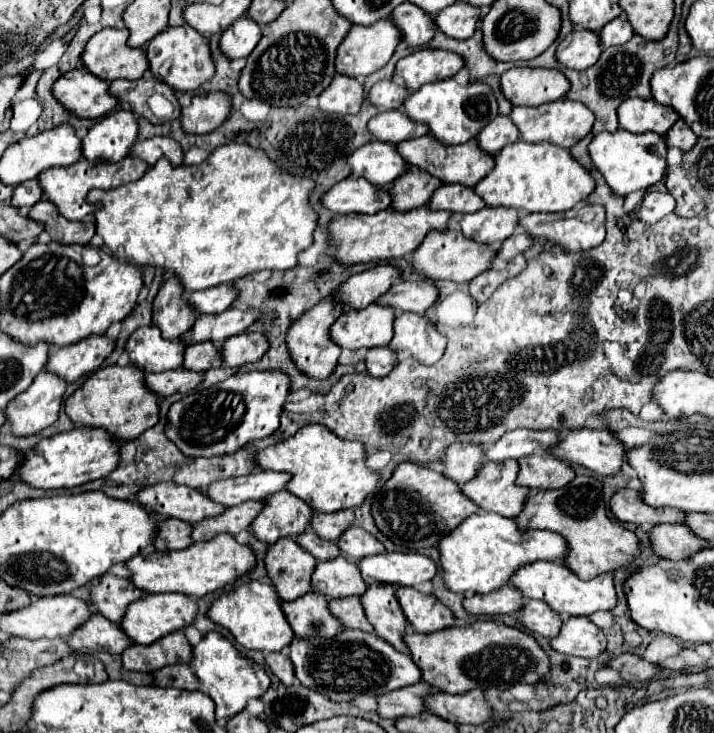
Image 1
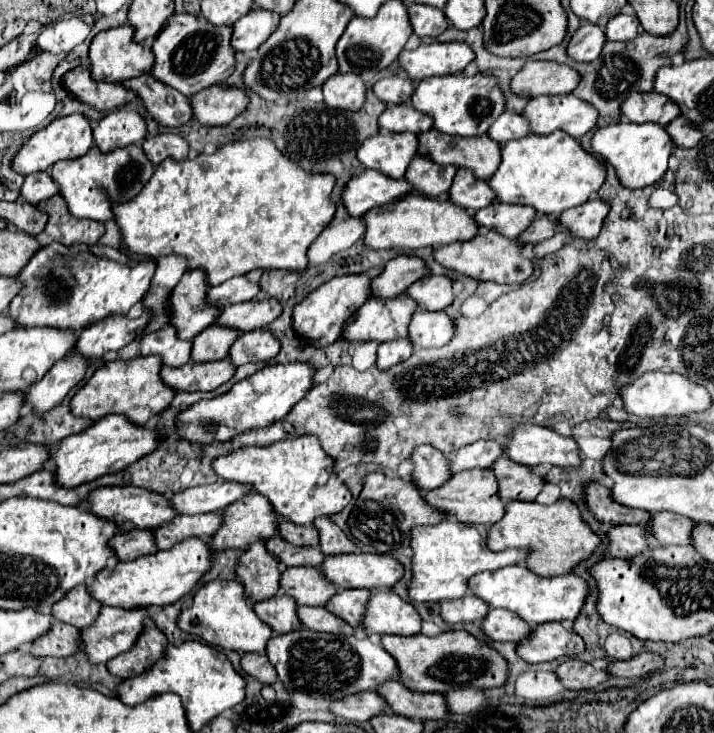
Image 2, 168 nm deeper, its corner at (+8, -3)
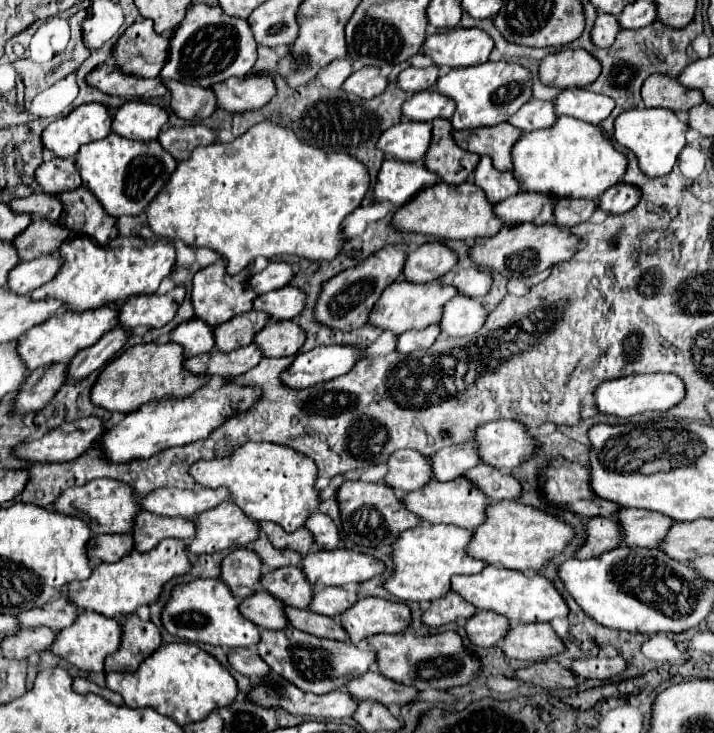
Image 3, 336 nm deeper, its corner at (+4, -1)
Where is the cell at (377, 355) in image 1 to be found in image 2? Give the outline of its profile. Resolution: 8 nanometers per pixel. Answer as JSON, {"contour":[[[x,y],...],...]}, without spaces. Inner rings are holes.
{"contour":[[[407,338],[383,342],[383,344],[379,344],[375,366],[379,370],[389,370],[397,362],[403,362],[405,358],[409,358],[411,356],[411,350],[413,350],[413,346],[411,346],[411,342]]]}

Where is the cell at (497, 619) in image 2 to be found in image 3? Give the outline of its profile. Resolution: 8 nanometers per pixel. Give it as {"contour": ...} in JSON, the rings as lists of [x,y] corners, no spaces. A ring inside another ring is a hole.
{"contour":[[[487,610],[475,612],[465,624],[469,642],[475,646],[481,646],[481,648],[499,644],[507,630],[509,630],[509,622],[505,622],[505,616],[499,616],[495,612],[487,612]]]}

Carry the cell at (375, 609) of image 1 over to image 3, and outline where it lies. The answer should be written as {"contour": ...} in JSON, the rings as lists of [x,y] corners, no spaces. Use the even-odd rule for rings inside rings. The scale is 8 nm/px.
{"contour":[[[321,588],[321,590],[313,590],[309,610],[333,618],[345,612],[355,602],[357,602],[357,594],[351,594],[345,588]]]}

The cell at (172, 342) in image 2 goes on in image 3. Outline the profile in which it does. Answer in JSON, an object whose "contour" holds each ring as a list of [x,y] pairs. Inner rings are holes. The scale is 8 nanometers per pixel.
{"contour":[[[193,318],[179,324],[171,332],[171,340],[185,348],[185,356],[197,356],[215,348],[213,330],[215,330],[213,326],[207,326],[203,320]]]}

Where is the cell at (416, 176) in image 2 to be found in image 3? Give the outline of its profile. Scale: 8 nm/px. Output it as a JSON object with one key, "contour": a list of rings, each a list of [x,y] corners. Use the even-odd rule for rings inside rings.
{"contour":[[[447,118],[433,120],[433,140],[425,154],[425,166],[433,170],[443,182],[461,184],[475,170],[479,156],[465,152],[453,144],[453,126]]]}

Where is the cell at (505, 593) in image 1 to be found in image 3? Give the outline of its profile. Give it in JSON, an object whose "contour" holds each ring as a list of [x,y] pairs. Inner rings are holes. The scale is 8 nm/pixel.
{"contour":[[[455,592],[445,594],[443,598],[437,598],[431,602],[431,606],[423,612],[421,620],[429,628],[439,628],[449,622],[465,622],[475,614],[475,608],[467,604],[461,596]]]}

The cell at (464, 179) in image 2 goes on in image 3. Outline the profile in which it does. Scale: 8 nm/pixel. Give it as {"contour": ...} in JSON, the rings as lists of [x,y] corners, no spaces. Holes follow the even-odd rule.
{"contour":[[[483,156],[477,170],[475,170],[475,176],[473,176],[473,182],[485,190],[487,198],[491,202],[501,202],[513,194],[517,194],[521,190],[521,186],[517,184],[517,178],[513,176],[513,172],[497,172],[497,168],[493,168],[489,156]]]}

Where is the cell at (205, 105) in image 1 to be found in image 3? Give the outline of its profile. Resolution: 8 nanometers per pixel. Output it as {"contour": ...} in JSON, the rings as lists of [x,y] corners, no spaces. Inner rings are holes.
{"contour":[[[245,76],[229,78],[213,86],[219,108],[227,112],[245,112],[263,108],[275,94],[275,82],[271,76]]]}

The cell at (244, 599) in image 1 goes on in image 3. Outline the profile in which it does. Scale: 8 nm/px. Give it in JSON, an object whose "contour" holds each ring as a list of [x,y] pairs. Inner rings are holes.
{"contour":[[[197,578],[185,584],[177,584],[161,612],[161,622],[171,636],[183,638],[193,644],[213,644],[223,648],[253,648],[259,642],[259,628],[245,620],[239,612],[239,602],[233,598],[229,588],[217,580]]]}

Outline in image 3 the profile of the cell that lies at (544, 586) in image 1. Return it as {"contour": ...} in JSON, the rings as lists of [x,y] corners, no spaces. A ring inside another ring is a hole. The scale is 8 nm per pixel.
{"contour":[[[485,566],[479,574],[471,576],[453,576],[451,590],[465,598],[469,604],[473,604],[477,610],[491,610],[505,616],[509,624],[549,622],[553,618],[565,618],[569,612],[565,600],[547,578],[497,566]]]}

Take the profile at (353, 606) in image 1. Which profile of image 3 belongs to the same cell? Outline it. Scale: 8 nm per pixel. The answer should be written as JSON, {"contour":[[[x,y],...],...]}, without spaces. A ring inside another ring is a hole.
{"contour":[[[285,606],[285,616],[289,620],[289,624],[301,632],[309,632],[313,636],[325,636],[327,640],[349,640],[349,636],[345,634],[345,630],[341,628],[341,624],[335,618],[311,612],[311,610],[297,610],[291,606]]]}

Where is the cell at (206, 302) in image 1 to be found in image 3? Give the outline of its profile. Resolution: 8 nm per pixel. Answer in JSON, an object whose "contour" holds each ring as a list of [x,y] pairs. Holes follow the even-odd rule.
{"contour":[[[275,260],[275,262],[269,262],[269,266],[263,272],[253,274],[247,280],[247,286],[253,288],[257,294],[265,294],[269,290],[279,290],[287,286],[291,278],[293,278],[293,266],[283,260]]]}

